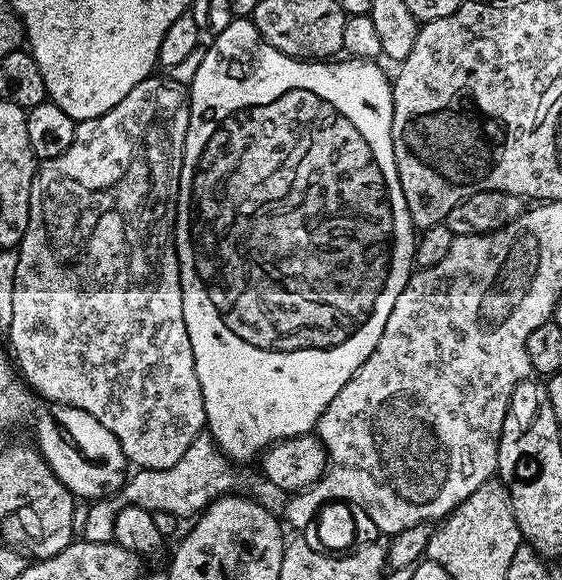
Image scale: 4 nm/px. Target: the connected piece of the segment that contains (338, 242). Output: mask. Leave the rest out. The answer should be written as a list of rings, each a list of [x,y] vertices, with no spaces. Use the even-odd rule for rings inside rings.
[[[235,19],[228,27],[224,27],[222,33],[209,42],[204,63],[196,71],[194,80],[188,86],[190,99],[190,122],[184,139],[184,155],[182,156],[182,170],[180,171],[180,187],[178,188],[178,207],[174,215],[174,245],[178,249],[178,270],[182,280],[182,302],[184,303],[184,327],[188,327],[188,339],[192,343],[192,359],[196,363],[196,379],[200,379],[202,398],[204,399],[204,411],[206,412],[205,428],[208,430],[218,448],[224,456],[235,463],[250,461],[259,456],[269,445],[276,441],[283,441],[289,437],[295,437],[301,433],[309,433],[318,424],[318,420],[324,415],[324,411],[340,395],[344,383],[356,375],[356,371],[372,355],[376,343],[380,343],[380,335],[384,331],[384,323],[388,323],[388,315],[392,315],[392,307],[398,296],[404,291],[408,283],[414,265],[414,247],[416,244],[416,230],[410,221],[408,203],[404,203],[404,191],[400,187],[400,179],[396,171],[396,159],[392,147],[392,107],[394,106],[394,90],[389,76],[382,74],[382,69],[370,59],[299,59],[289,57],[276,47],[272,47],[260,35],[260,31],[254,26],[253,20]]]

